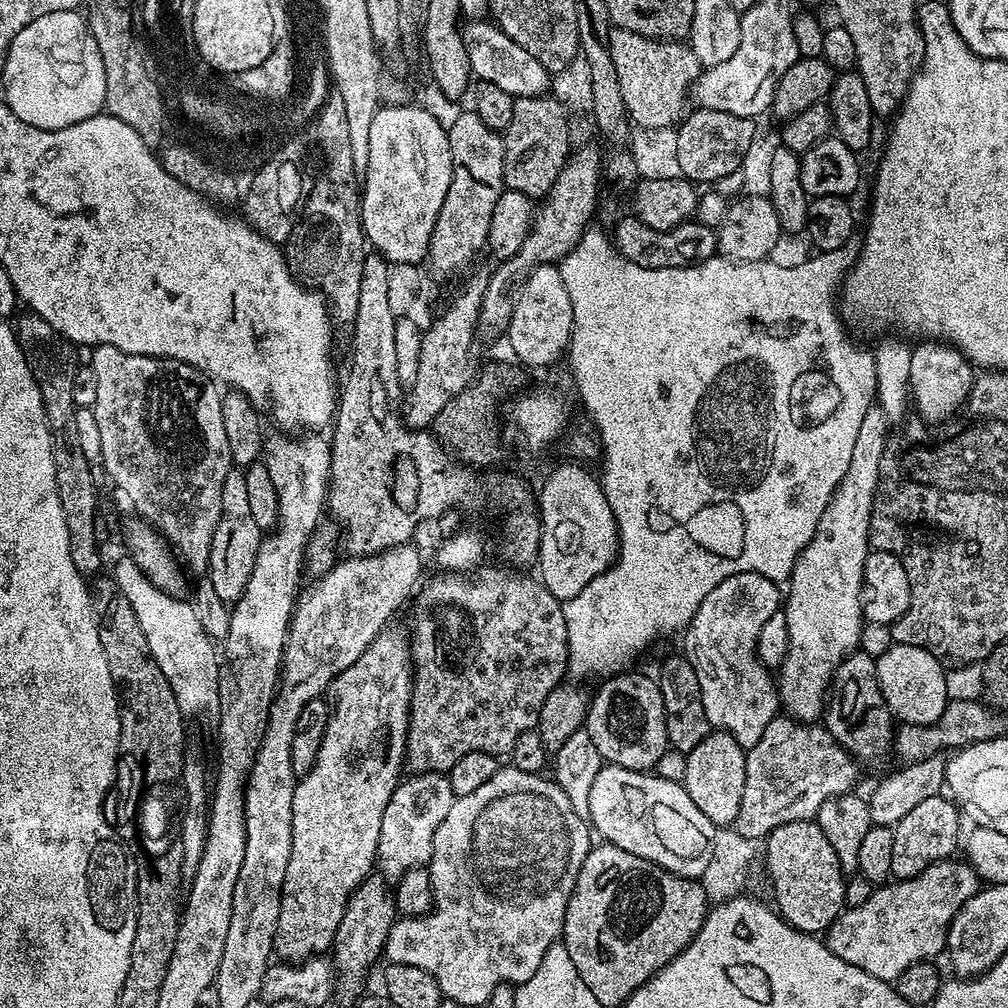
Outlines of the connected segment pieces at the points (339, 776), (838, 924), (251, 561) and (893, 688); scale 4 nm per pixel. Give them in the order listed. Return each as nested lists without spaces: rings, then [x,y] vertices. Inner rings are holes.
[[[389,626],[379,632],[366,646],[366,650],[354,662],[354,666],[346,666],[342,674],[338,674],[330,685],[330,696],[334,703],[330,708],[328,725],[322,738],[322,746],[318,750],[318,758],[312,769],[299,777],[294,790],[294,822],[292,823],[292,849],[290,850],[290,866],[286,866],[286,882],[282,886],[282,906],[278,914],[278,930],[276,931],[275,955],[284,962],[303,962],[312,959],[317,954],[324,954],[332,947],[332,939],[336,937],[338,922],[342,922],[342,914],[346,910],[346,902],[350,894],[367,876],[373,875],[378,850],[378,830],[382,830],[382,813],[386,810],[386,802],[394,794],[396,785],[402,779],[402,769],[406,761],[406,738],[408,737],[408,711],[412,705],[412,645],[409,635],[400,628]]]
[[[956,859],[934,862],[914,878],[896,880],[877,887],[870,898],[862,902],[862,906],[845,907],[826,933],[828,949],[838,954],[842,962],[850,962],[850,966],[858,966],[858,970],[866,970],[866,974],[874,974],[874,978],[889,982],[895,982],[910,966],[935,961],[935,956],[947,949],[948,931],[958,910],[967,900],[974,898],[982,887],[981,876],[970,863]]]
[[[234,468],[227,475],[222,490],[222,518],[214,538],[211,539],[208,578],[214,584],[216,594],[227,604],[234,604],[247,586],[252,574],[259,546],[264,539],[264,530],[258,526],[247,500],[246,480],[243,471]]]
[[[893,644],[886,654],[875,657],[876,677],[893,717],[906,724],[935,724],[948,705],[945,665],[918,646]]]

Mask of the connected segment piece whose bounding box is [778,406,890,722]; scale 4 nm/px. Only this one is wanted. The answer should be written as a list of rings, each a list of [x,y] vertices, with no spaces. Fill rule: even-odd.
[[[873,406],[866,410],[866,418],[862,418],[862,426],[858,428],[858,439],[854,441],[854,454],[850,454],[850,466],[846,466],[846,474],[818,522],[816,537],[804,547],[800,557],[796,559],[792,575],[786,581],[786,599],[782,604],[782,614],[786,618],[788,649],[778,669],[778,691],[783,711],[794,720],[812,722],[825,711],[826,693],[832,677],[836,674],[836,668],[860,646],[860,632],[866,623],[862,590],[864,567],[870,551],[868,531],[872,503],[876,497],[876,483],[880,477],[882,454],[890,439],[888,427],[890,421],[881,407]]]

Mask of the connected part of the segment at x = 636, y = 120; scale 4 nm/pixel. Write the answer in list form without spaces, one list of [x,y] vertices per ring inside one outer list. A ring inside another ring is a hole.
[[[613,27],[610,58],[614,58],[614,71],[618,74],[618,86],[622,86],[622,102],[628,107],[629,121],[637,129],[675,129],[686,115],[690,93],[702,71],[698,54],[694,54],[692,47],[684,42],[658,40]]]

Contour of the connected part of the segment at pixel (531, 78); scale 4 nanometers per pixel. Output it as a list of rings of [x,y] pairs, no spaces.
[[[476,18],[468,22],[468,25],[463,25],[462,33],[472,75],[477,81],[494,83],[513,97],[543,96],[549,91],[550,74],[544,69],[542,62],[538,62],[534,54],[522,50],[522,46],[518,46],[518,42],[514,42],[514,38],[506,35],[495,23]]]

